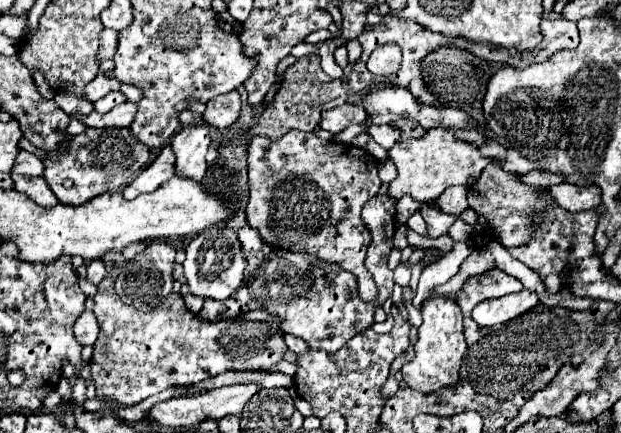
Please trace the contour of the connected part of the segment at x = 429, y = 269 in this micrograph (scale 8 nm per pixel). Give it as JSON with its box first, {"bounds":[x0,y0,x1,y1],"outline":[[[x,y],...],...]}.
{"bounds":[413,239,475,309],"outline":[[[469,239],[455,243],[455,247],[451,249],[451,253],[447,253],[445,257],[439,257],[437,261],[429,263],[423,267],[413,306],[421,309],[422,303],[429,297],[429,291],[437,286],[446,283],[450,278],[459,272],[459,265],[475,251],[475,247],[469,247]]]}

